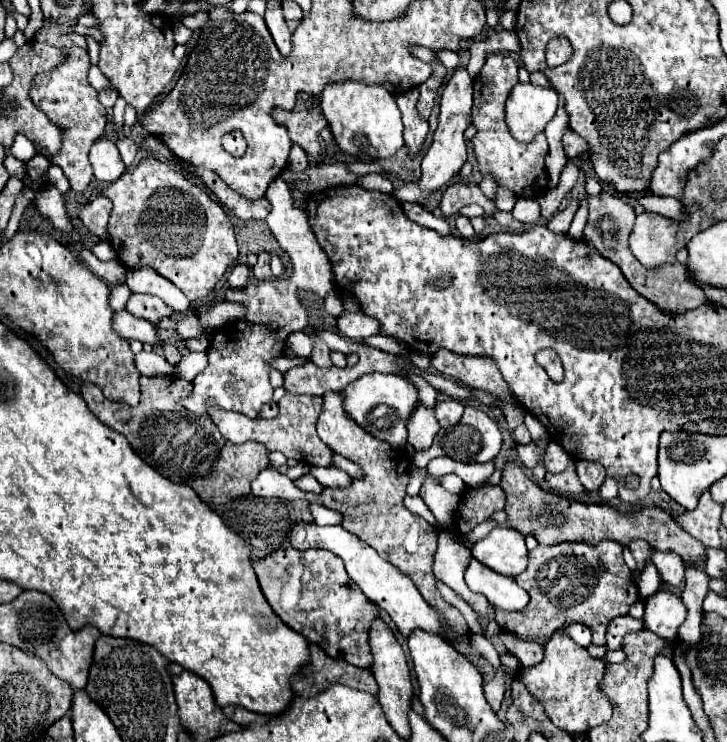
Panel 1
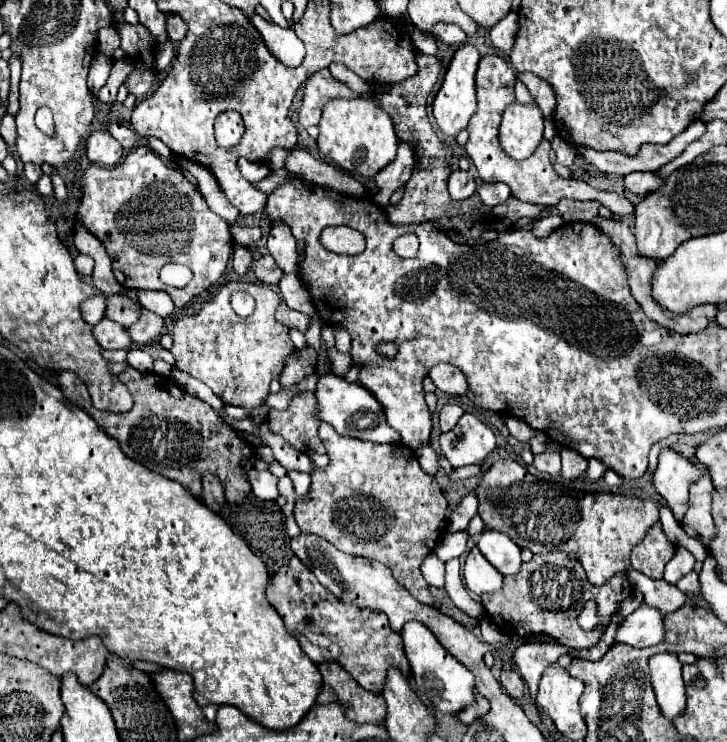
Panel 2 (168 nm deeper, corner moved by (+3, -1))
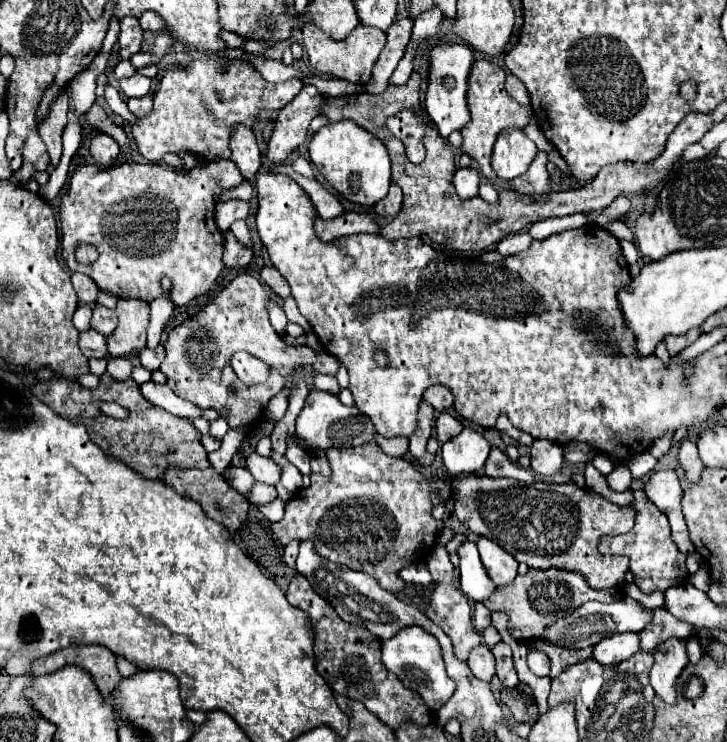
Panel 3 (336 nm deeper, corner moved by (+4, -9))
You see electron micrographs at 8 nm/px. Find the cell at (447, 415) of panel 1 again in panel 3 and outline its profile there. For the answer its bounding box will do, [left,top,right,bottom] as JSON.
[435,413,463,443]

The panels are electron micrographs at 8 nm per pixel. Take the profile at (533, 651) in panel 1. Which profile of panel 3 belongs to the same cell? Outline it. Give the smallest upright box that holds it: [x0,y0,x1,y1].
[527,649,549,677]

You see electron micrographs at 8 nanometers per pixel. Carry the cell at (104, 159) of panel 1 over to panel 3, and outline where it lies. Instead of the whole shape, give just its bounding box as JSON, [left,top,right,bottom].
[89,133,119,167]

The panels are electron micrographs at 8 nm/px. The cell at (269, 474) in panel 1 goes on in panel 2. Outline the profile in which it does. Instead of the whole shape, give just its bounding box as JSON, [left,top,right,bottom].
[248,469,278,501]

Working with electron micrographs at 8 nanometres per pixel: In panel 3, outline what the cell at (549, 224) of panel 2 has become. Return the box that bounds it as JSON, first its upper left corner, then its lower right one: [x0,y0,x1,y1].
[497,233,531,257]

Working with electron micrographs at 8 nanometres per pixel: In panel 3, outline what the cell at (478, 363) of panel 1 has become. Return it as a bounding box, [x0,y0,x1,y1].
[423,385,453,413]

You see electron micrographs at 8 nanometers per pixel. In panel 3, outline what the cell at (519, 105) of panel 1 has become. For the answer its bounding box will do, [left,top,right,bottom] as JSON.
[491,131,537,181]

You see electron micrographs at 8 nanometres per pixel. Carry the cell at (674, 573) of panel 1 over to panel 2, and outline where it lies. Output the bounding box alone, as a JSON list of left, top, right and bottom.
[628,570,688,615]

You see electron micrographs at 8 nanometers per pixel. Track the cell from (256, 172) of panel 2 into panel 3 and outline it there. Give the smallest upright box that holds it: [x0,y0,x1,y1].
[61,161,244,305]

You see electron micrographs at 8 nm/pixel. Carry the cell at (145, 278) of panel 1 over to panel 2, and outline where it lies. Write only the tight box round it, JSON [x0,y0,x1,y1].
[136,291,174,315]

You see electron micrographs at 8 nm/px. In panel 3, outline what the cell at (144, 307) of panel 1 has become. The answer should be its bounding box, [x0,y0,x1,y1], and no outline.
[91,305,117,335]

